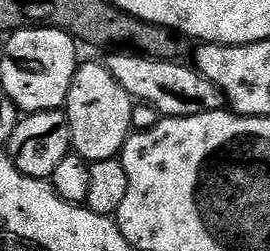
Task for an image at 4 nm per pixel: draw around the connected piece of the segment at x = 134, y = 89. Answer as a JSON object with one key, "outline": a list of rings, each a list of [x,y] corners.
{"outline":[[[113,52],[117,54],[113,54],[109,59],[104,59],[104,66],[108,68],[111,72],[111,76],[115,76],[115,80],[118,84],[126,90],[129,94],[130,98],[136,100],[138,103],[141,102],[150,102],[151,105],[154,106],[155,109],[158,110],[158,115],[167,117],[167,118],[182,118],[183,116],[195,116],[196,114],[202,114],[203,112],[211,112],[212,110],[224,110],[226,109],[227,103],[225,100],[225,93],[215,84],[211,84],[211,80],[207,80],[207,76],[203,76],[198,72],[192,65],[189,66],[180,66],[182,63],[180,61],[174,60],[171,62],[158,62],[155,58],[147,58],[143,54],[139,54],[136,52]]]}

